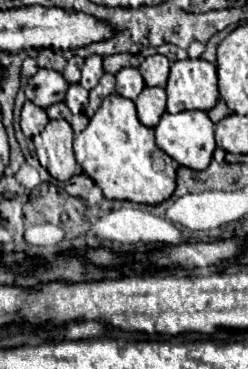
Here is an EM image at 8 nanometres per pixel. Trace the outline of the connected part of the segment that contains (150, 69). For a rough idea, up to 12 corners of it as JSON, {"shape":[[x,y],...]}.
{"shape":[[162,54],[140,64],[146,86],[164,88],[170,62]]}

